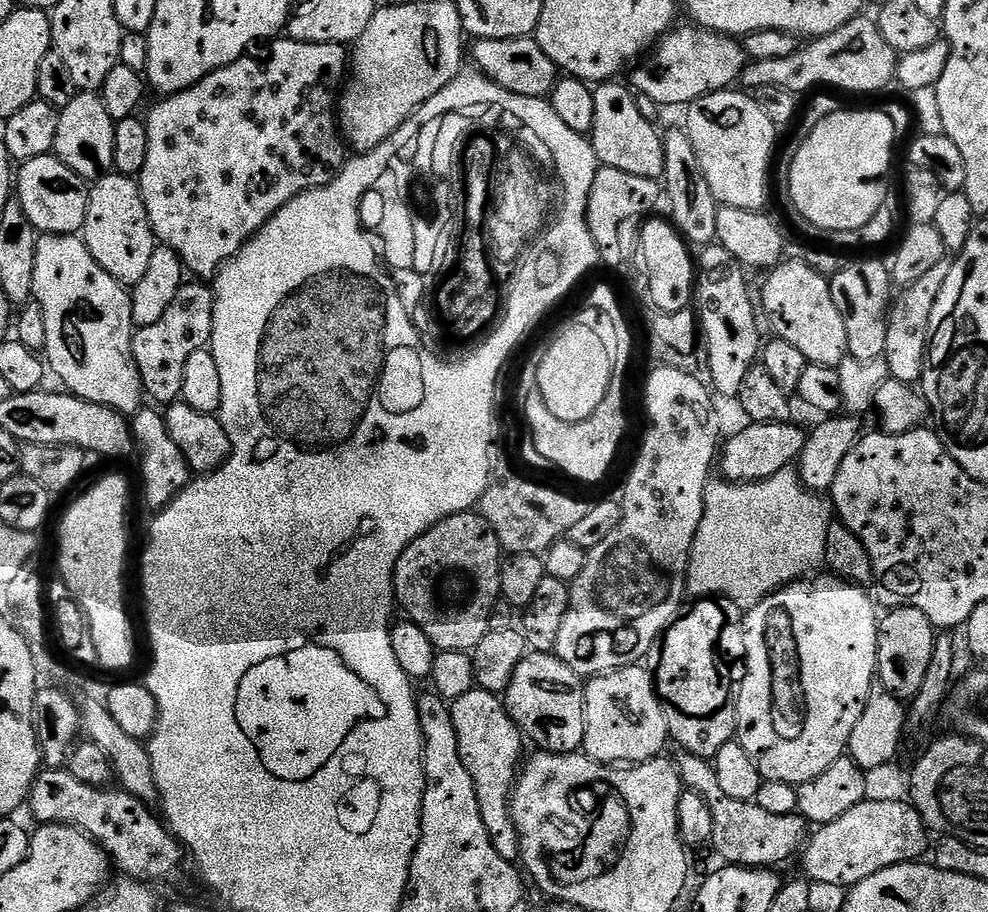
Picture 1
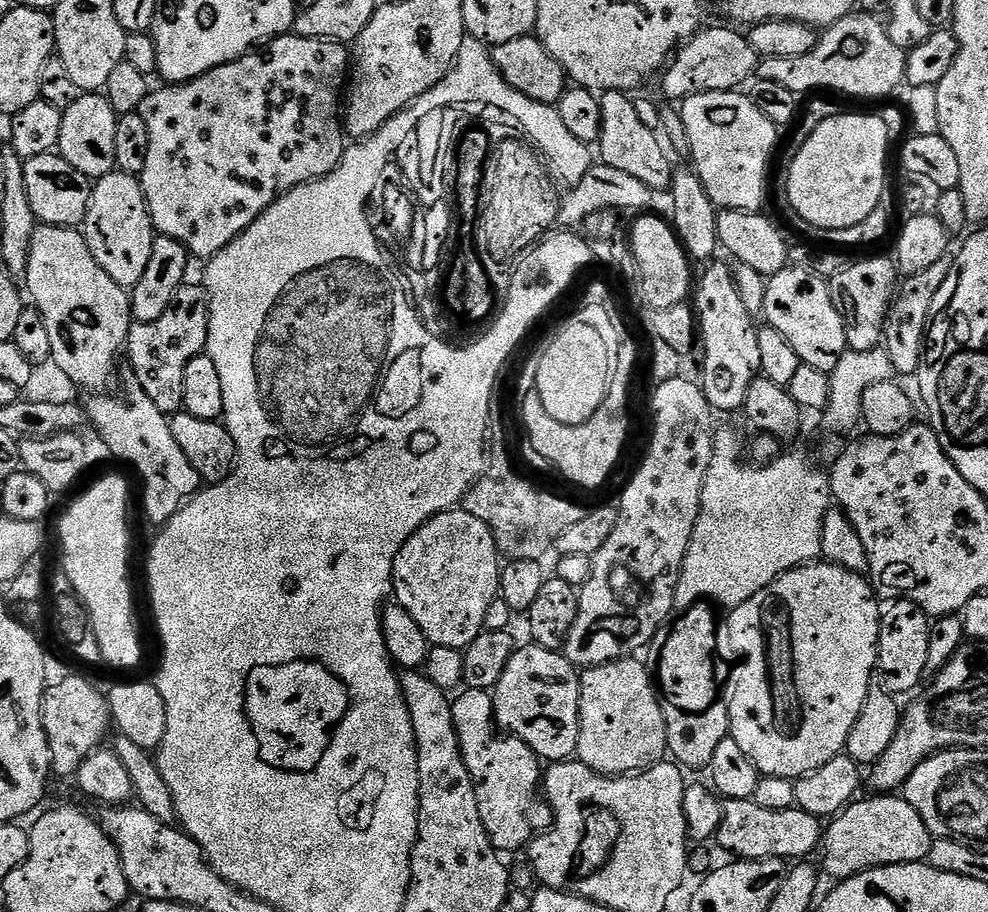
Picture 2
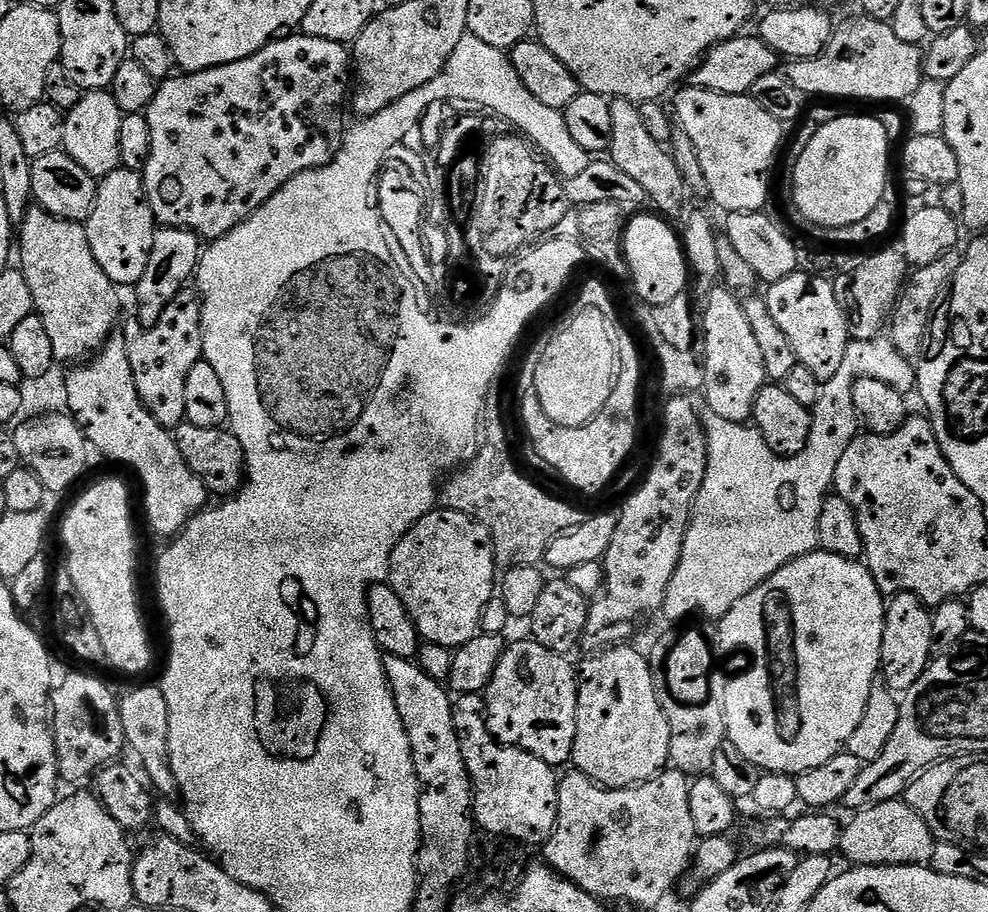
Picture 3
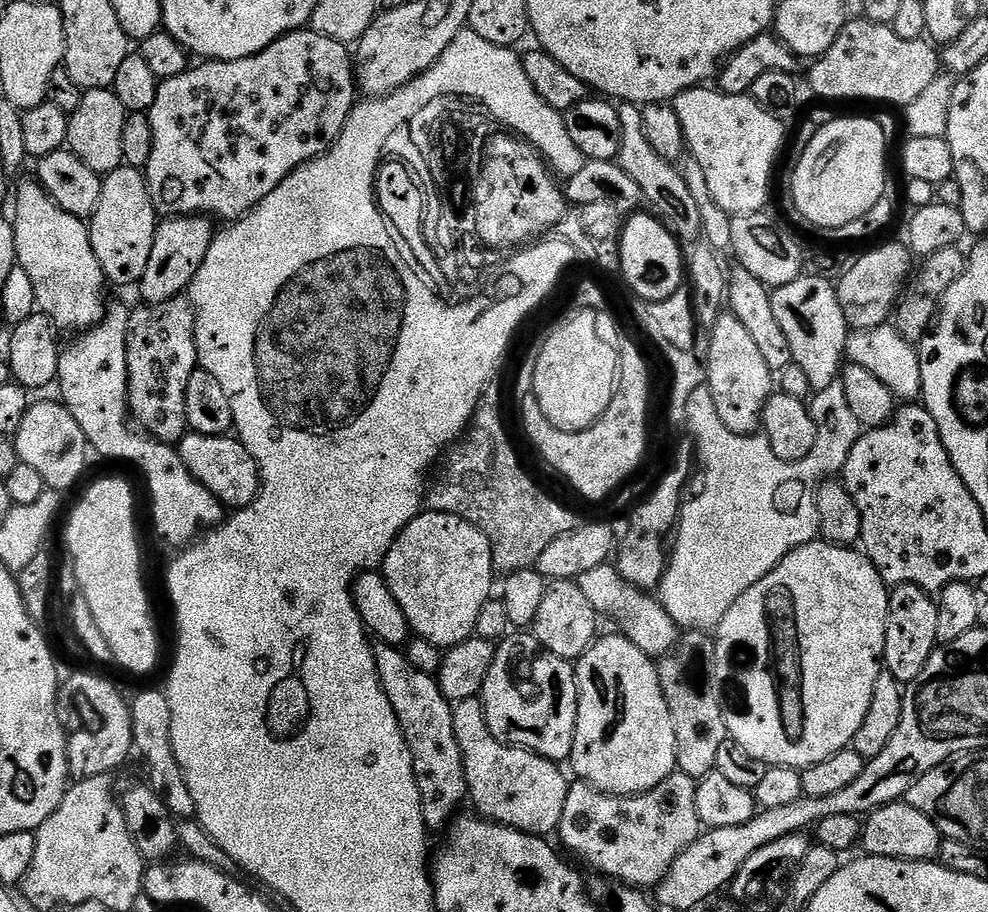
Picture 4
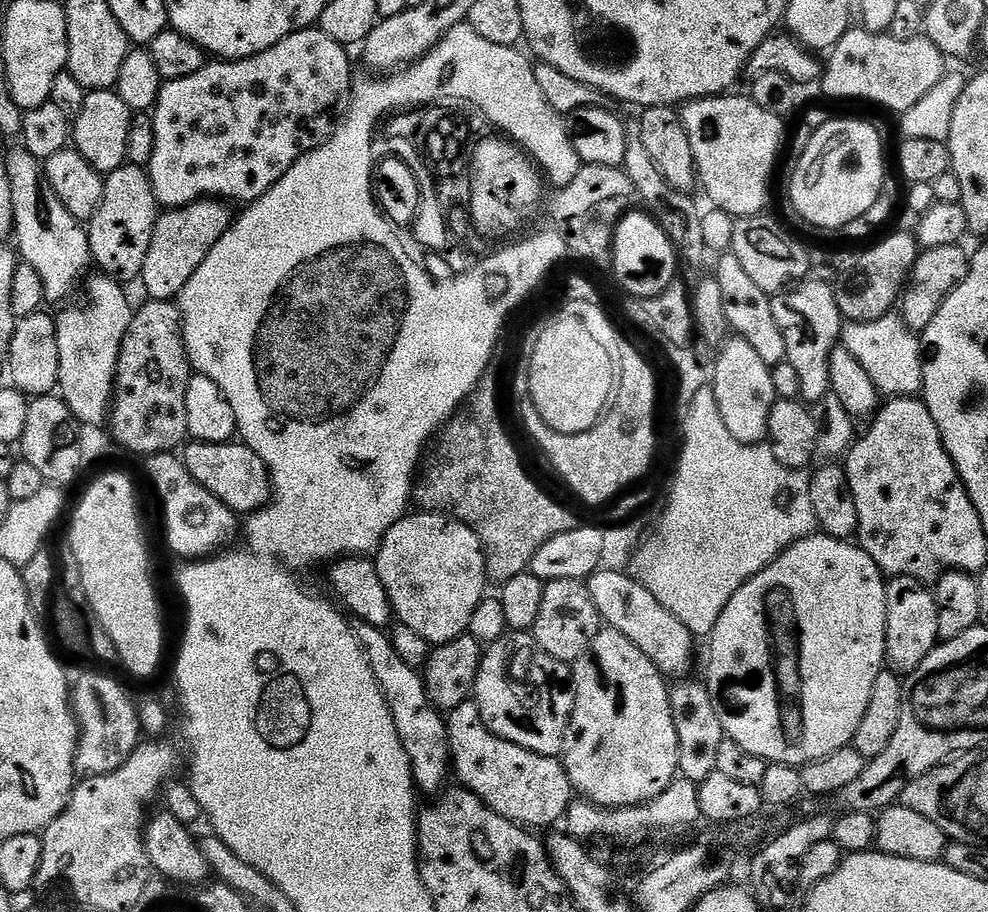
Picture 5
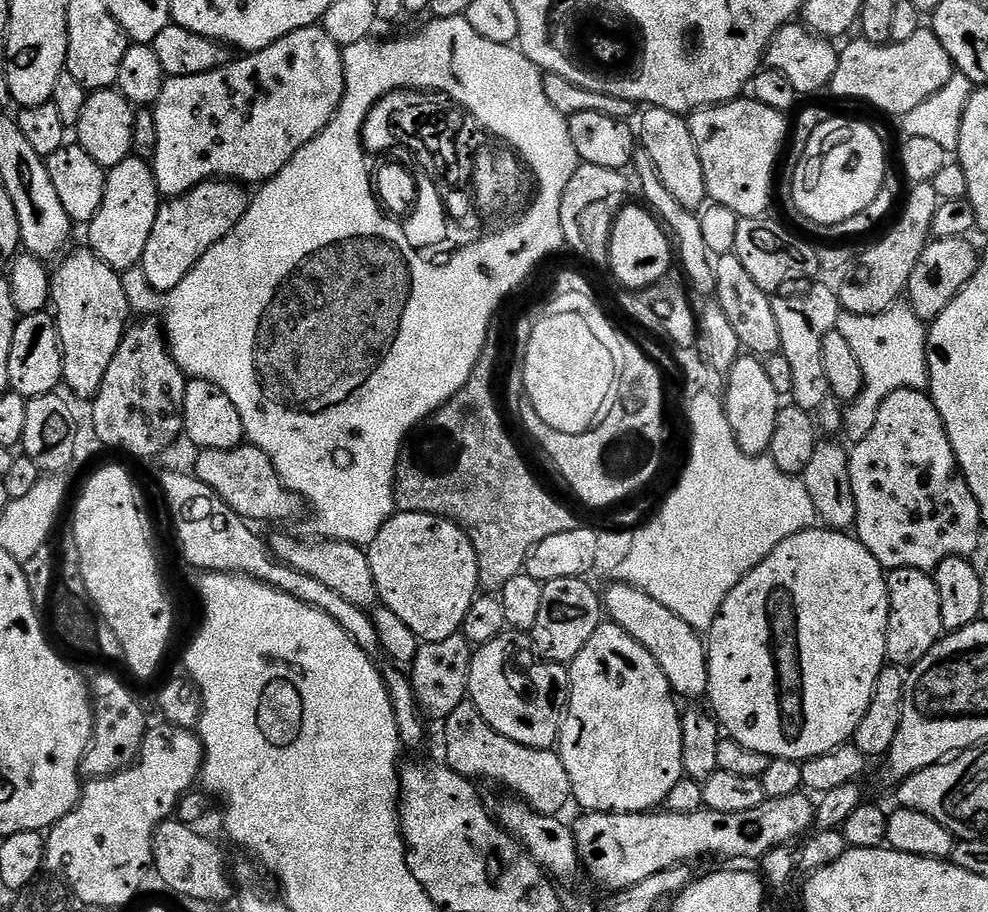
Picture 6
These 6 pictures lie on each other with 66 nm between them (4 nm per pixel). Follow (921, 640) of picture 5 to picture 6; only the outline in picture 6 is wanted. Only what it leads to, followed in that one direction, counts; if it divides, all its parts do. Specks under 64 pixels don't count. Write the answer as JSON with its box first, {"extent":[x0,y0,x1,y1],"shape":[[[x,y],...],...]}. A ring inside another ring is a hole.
{"extent":[886,568,945,670],"shape":[[[893,568],[887,573],[888,578],[888,641],[886,650],[888,660],[901,670],[911,669],[913,664],[922,662],[926,654],[945,635],[942,626],[942,598],[938,594],[936,578],[932,572],[923,572],[913,568]]]}

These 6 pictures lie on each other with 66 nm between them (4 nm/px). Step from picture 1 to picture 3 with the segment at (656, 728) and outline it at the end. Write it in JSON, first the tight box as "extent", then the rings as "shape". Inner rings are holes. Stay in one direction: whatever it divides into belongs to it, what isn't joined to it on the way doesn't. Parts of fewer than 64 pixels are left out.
{"extent":[571,646,670,788],"shape":[[[613,646],[597,651],[584,665],[578,668],[578,687],[576,690],[576,737],[574,738],[574,750],[572,751],[571,763],[575,771],[584,773],[595,783],[606,788],[633,788],[635,784],[642,784],[645,780],[651,780],[660,772],[665,771],[669,763],[668,755],[670,754],[670,726],[666,722],[666,714],[658,702],[658,694],[654,690],[652,681],[652,671],[648,665],[645,653],[642,651],[635,652],[632,646]]]}

